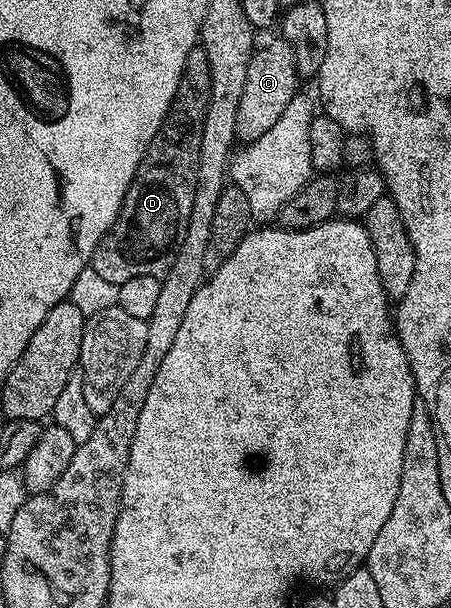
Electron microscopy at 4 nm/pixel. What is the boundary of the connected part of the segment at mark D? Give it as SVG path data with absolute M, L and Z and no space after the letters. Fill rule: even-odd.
M197 47L186 59L172 106L140 161L118 211L118 219L112 224L111 231L100 240L92 256L90 268L98 271L106 283L120 286L126 283L126 279L135 279L138 275L164 277L182 247L182 239L190 223L190 207L194 207L207 80L208 60L203 48Z

